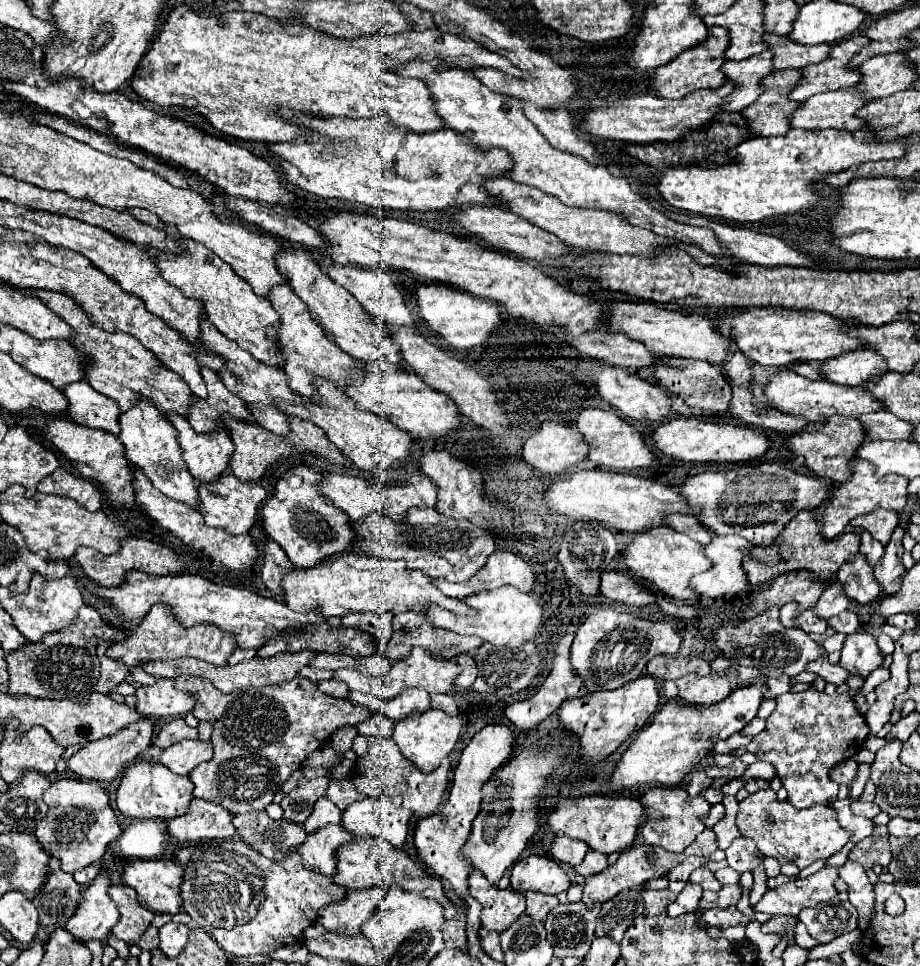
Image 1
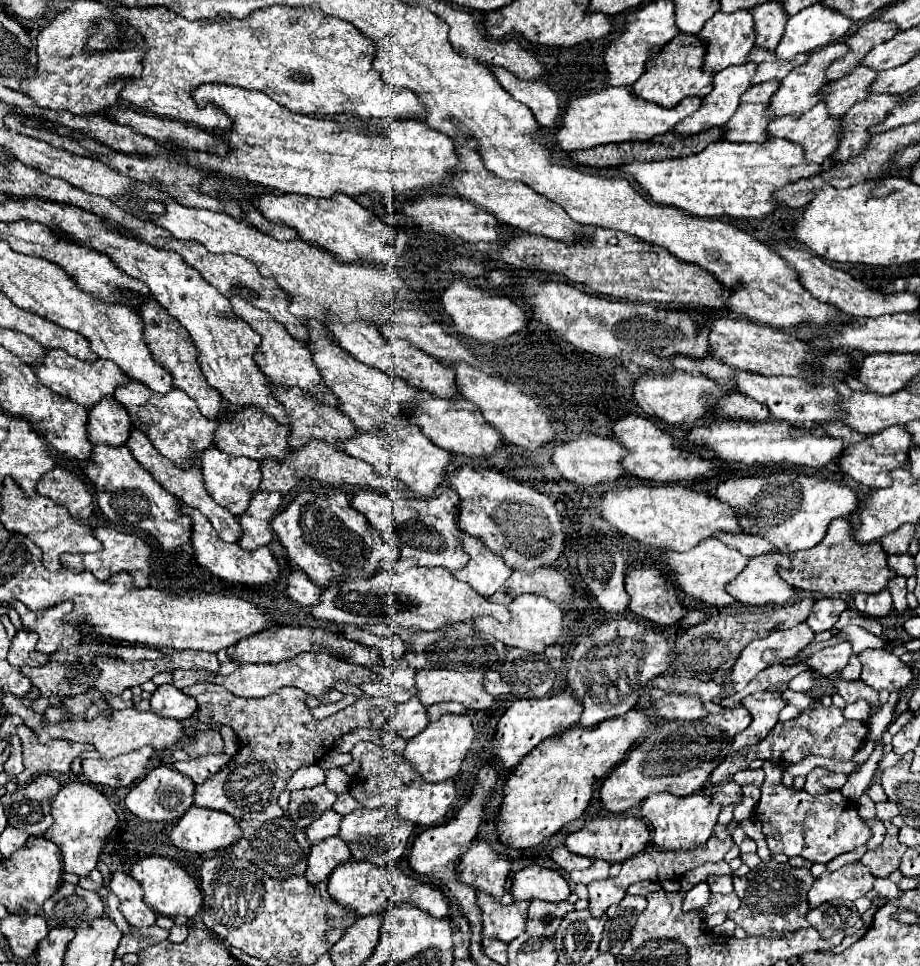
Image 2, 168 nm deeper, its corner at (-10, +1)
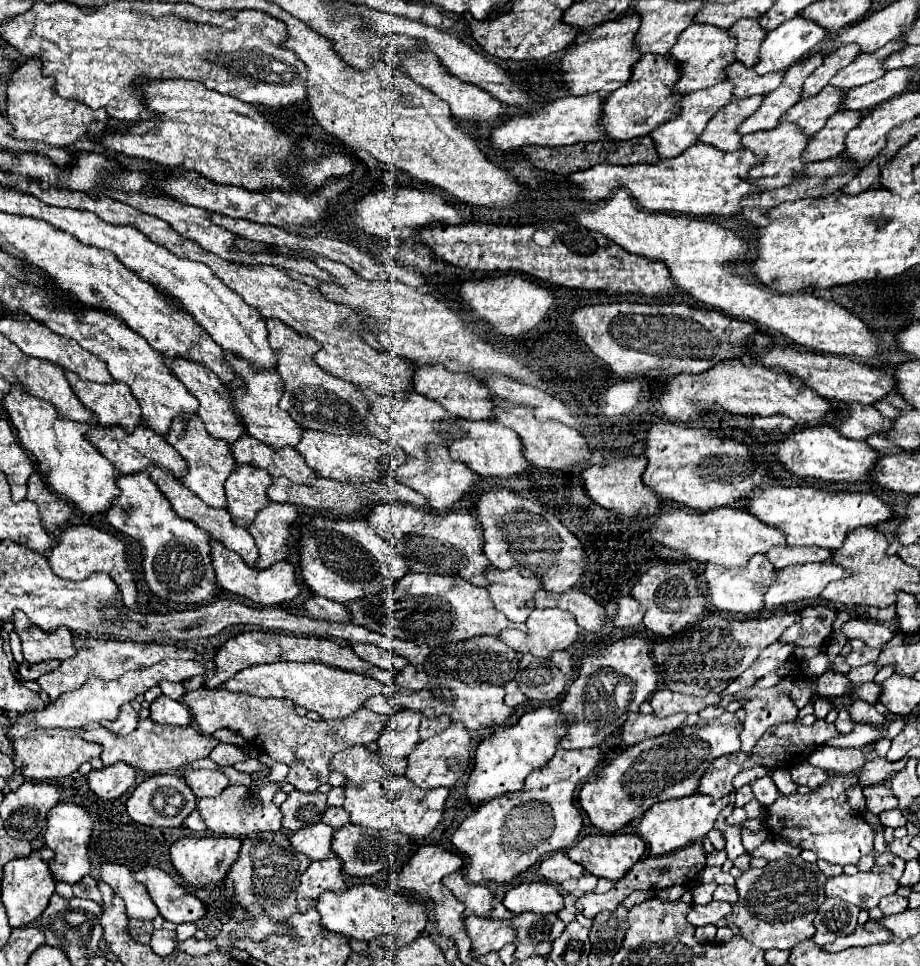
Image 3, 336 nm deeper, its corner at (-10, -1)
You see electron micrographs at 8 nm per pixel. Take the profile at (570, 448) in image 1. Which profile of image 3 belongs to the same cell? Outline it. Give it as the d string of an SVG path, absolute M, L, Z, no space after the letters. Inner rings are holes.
M612 450L610 454L604 456L602 464L592 464L588 468L584 468L578 478L582 482L582 486L586 488L588 496L612 510L612 512L618 512L622 516L652 516L658 512L660 508L660 498L658 494L654 494L650 488L644 486L642 482L642 472L644 472L644 466L646 466L646 458L640 454L640 456L630 456L630 454L624 454L622 450Z

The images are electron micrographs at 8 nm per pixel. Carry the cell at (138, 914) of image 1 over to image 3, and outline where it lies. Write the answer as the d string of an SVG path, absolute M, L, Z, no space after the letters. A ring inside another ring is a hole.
M104 864L102 866L102 880L112 886L112 890L124 900L128 918L138 920L154 920L158 916L156 904L150 900L146 888L134 880L132 872L120 864Z

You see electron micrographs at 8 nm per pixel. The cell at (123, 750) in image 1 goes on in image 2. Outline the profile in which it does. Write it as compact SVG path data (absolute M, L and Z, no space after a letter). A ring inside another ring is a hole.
M144 746L134 752L116 756L112 760L104 760L104 758L102 760L84 760L82 772L96 786L124 788L144 776L144 766L150 760L150 756L152 756L150 746Z

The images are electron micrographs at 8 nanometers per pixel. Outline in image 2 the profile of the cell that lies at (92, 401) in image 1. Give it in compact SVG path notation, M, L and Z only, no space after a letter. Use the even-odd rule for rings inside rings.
M102 398L102 402L88 412L88 438L92 444L124 446L134 428L138 428L136 422L114 398Z

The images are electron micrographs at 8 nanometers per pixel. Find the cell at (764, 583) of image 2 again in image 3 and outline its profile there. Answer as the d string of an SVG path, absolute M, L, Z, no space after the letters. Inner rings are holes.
M810 562L774 570L774 580L764 588L764 608L788 606L798 600L818 598L828 582L848 576L844 568L832 562Z

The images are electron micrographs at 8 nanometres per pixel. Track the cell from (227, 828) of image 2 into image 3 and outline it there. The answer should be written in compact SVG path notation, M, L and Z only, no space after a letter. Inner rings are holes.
M190 836L190 838L182 838L176 840L170 846L170 858L174 868L178 870L178 874L192 886L218 886L228 870L230 864L238 858L240 852L240 840L238 838L230 838L230 836Z

